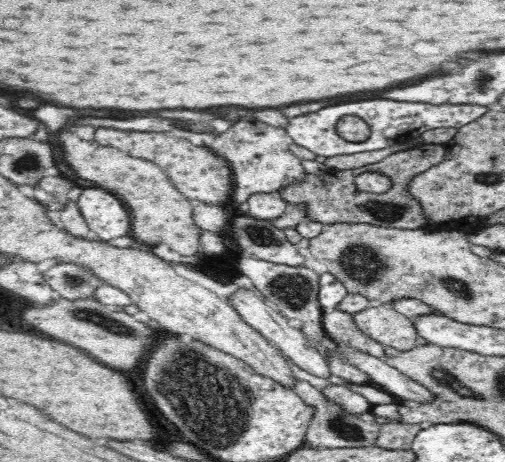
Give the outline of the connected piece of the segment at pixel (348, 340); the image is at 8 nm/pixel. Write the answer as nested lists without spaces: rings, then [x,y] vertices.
[[[338,309],[332,310],[323,314],[322,325],[328,337],[336,344],[340,343],[349,349],[369,353],[384,361],[384,346],[364,335],[354,323],[352,314]]]

